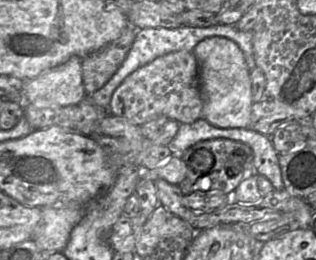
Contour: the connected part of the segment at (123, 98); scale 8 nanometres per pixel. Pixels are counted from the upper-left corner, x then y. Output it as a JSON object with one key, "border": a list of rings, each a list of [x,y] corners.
{"border":[[[177,51],[158,57],[127,76],[114,91],[108,112],[139,126],[160,116],[190,124],[202,118],[202,108],[196,57],[193,51]]]}

